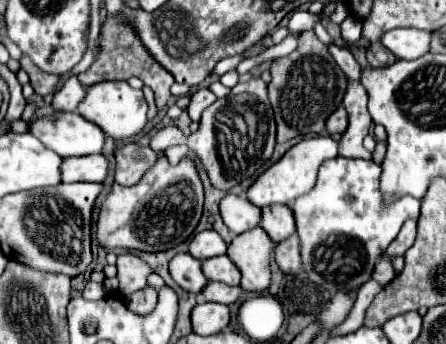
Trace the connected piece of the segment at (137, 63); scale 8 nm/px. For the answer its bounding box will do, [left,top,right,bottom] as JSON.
[77,17,175,109]

